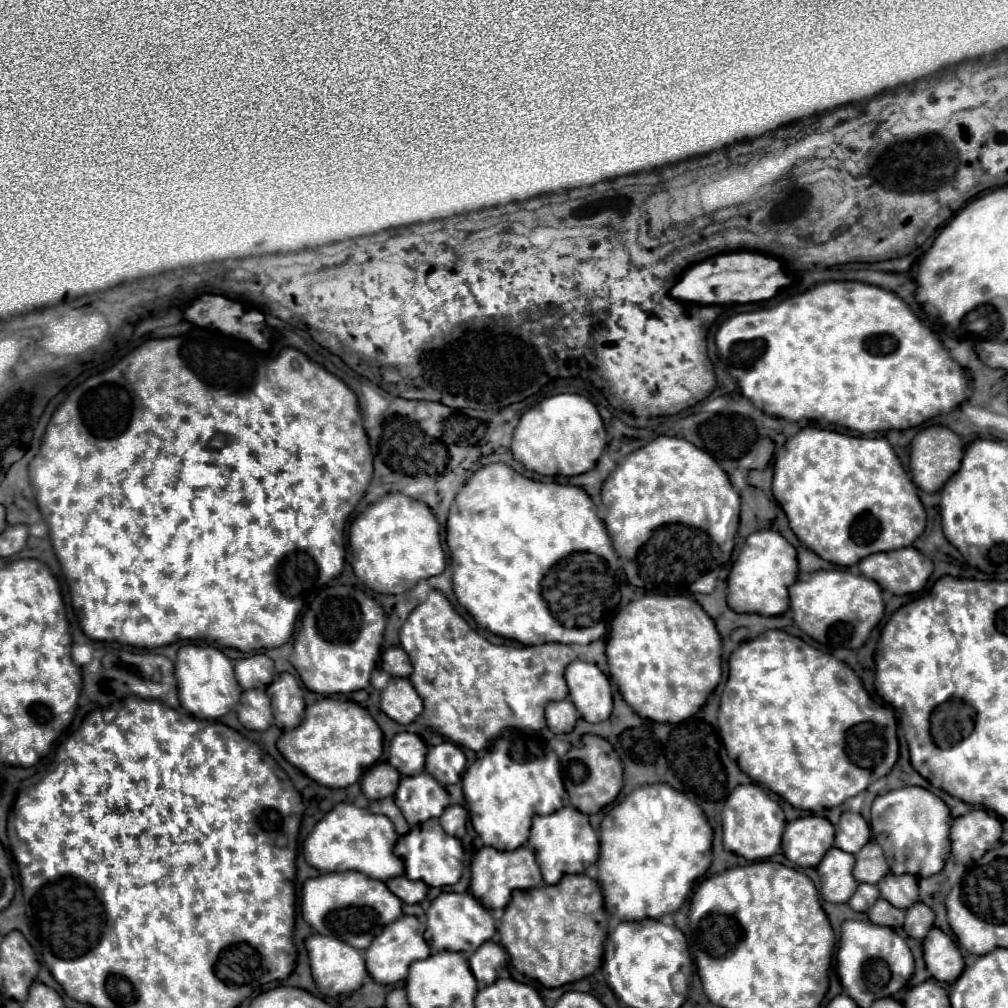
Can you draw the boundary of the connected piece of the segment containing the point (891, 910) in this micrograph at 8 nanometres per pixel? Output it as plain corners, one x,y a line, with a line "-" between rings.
878,900
870,910
868,910
868,918
870,922
878,924
878,926
890,926
890,928
900,928
904,922
904,912
894,908
890,902
886,900

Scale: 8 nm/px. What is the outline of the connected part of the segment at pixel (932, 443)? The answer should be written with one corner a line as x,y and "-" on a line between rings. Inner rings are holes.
928,426
922,432
916,434
912,440
912,452
910,452
910,474
914,484
924,492
938,492
946,484
946,480
958,472
960,462
964,456
964,444
958,434
954,434
950,428
944,426

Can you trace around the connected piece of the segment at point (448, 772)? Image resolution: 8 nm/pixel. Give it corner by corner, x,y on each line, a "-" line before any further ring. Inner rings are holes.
452,742
432,746
426,754
426,772
432,774
442,786
460,782
464,768
466,768
466,756

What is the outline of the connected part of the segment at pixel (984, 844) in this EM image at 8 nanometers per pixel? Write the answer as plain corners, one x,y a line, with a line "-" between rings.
972,810
954,820
950,830
952,856
970,866
992,850
1002,836
1000,820
986,810

